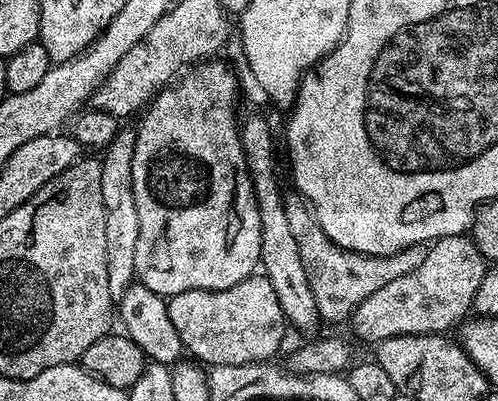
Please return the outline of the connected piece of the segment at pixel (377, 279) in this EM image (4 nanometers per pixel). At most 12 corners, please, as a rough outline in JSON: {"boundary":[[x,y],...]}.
{"boundary":[[299,193],[287,223],[317,310],[347,323],[378,288],[418,268],[406,254],[350,258]]}

